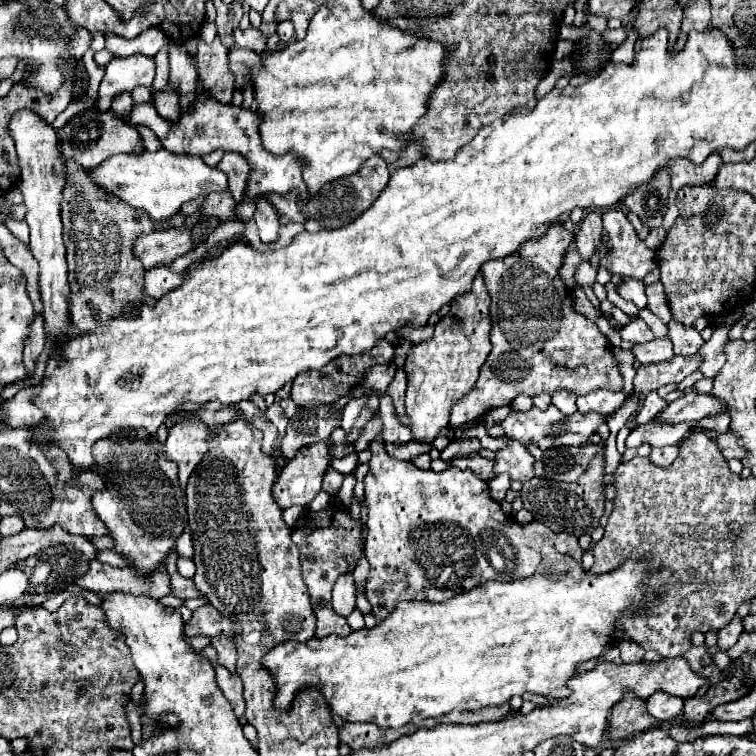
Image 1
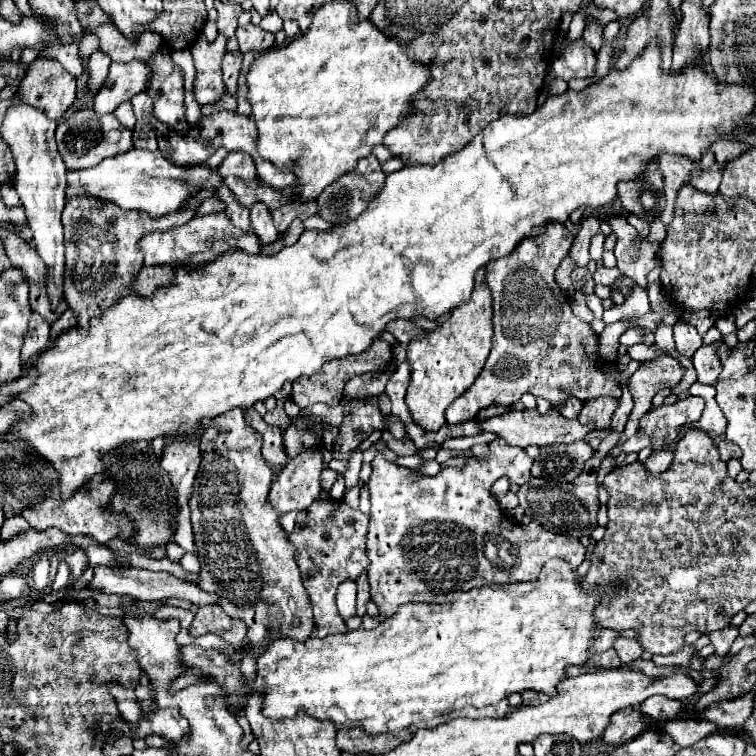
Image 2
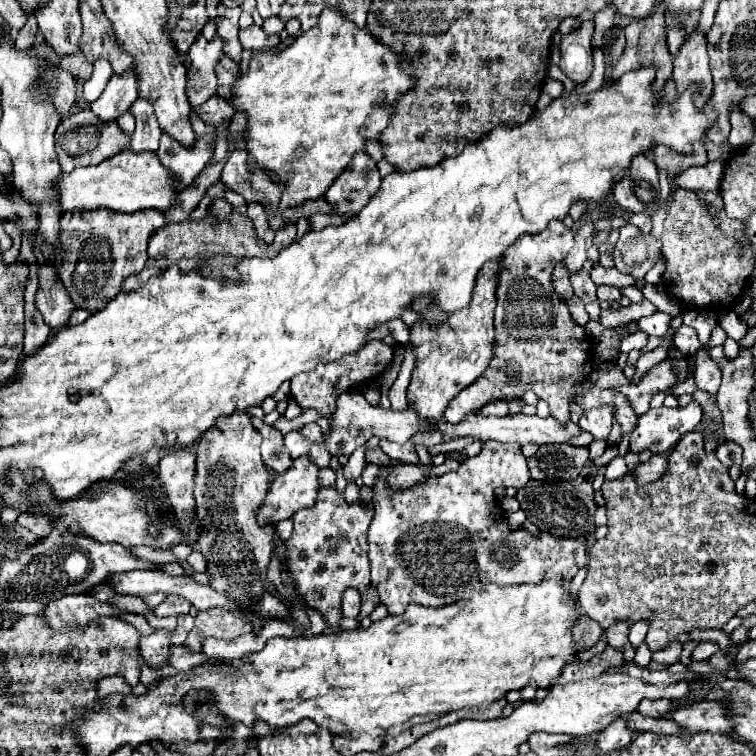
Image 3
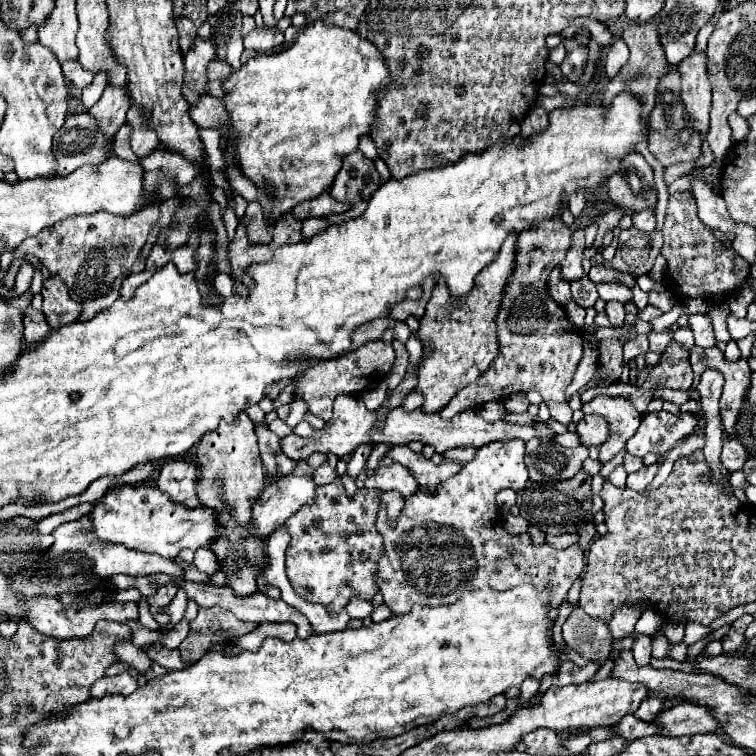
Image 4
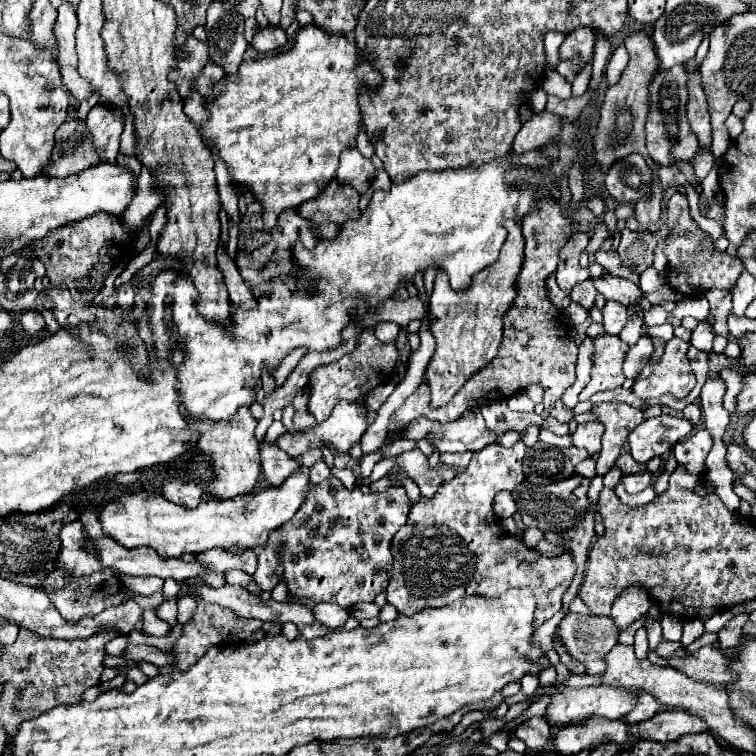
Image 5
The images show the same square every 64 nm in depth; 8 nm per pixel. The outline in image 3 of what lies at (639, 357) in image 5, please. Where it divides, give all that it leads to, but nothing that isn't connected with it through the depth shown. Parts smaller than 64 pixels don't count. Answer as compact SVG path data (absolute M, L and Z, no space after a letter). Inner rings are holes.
M636 332L636 334L630 334L630 336L626 336L626 338L622 340L620 352L628 354L628 352L632 352L632 350L642 350L646 344L648 344L648 334Z

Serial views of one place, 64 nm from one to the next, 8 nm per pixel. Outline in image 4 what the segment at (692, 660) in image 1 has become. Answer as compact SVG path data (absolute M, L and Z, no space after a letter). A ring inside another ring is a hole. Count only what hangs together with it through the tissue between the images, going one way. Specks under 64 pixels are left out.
M657 631L652 637L652 656L657 659L666 658L667 649L669 649L672 644L661 631Z

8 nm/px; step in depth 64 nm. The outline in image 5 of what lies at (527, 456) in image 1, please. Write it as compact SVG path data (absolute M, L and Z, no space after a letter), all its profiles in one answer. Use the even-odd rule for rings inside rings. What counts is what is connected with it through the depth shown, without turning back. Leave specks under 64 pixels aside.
M522 442L514 444L512 448L504 448L500 444L488 444L488 448L474 452L468 468L456 474L450 482L442 484L434 494L434 498L422 498L418 504L412 504L408 524L404 524L404 528L400 528L392 540L394 562L390 564L388 570L390 582L386 588L388 604L396 606L400 614L410 616L422 612L424 608L448 606L454 600L472 594L498 598L508 588L524 588L524 586L534 590L536 596L536 618L534 618L536 628L542 626L548 618L554 616L554 612L560 610L562 594L568 590L576 572L576 564L572 562L572 556L566 552L556 560L548 560L540 552L526 548L522 538L498 532L498 520L492 512L492 502L498 492L502 490L512 492L516 486L524 482L524 472L522 472L524 452L526 446Z

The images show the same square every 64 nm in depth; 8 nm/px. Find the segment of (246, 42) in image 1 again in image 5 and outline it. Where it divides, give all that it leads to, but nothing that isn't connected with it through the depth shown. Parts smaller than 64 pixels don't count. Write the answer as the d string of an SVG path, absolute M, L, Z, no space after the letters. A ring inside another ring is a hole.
M268 26L264 30L258 32L258 36L254 38L252 46L260 52L260 54L272 54L274 50L282 48L286 44L286 30L280 26Z

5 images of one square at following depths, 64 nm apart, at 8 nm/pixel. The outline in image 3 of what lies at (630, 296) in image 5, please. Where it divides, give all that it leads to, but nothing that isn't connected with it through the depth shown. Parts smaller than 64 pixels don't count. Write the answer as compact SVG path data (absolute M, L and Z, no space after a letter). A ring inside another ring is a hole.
M599 285L597 287L597 298L600 301L614 302L622 297L621 290L616 286Z

